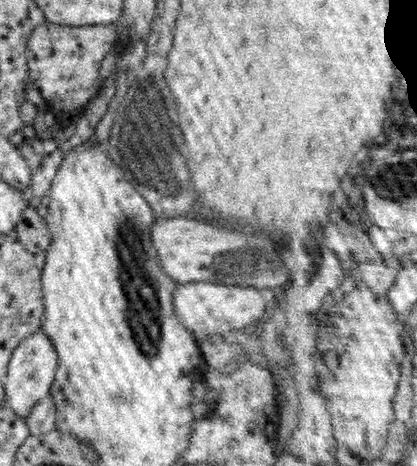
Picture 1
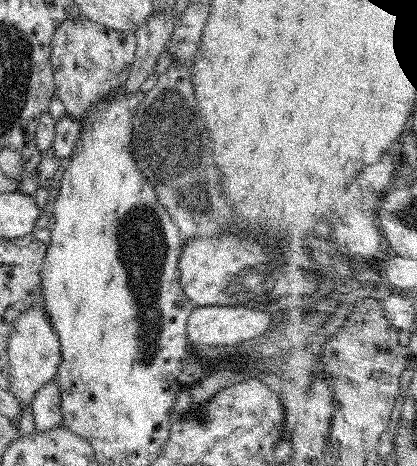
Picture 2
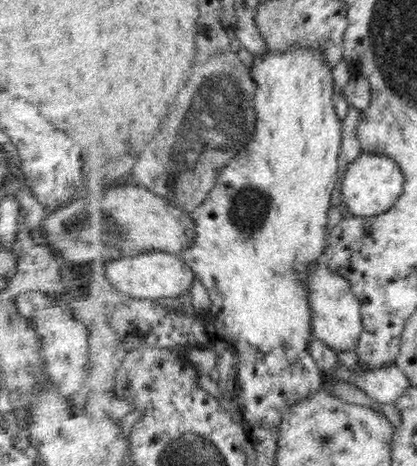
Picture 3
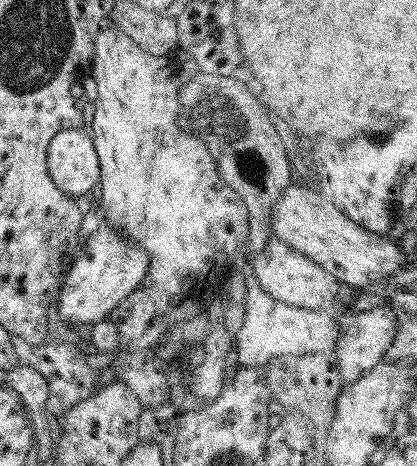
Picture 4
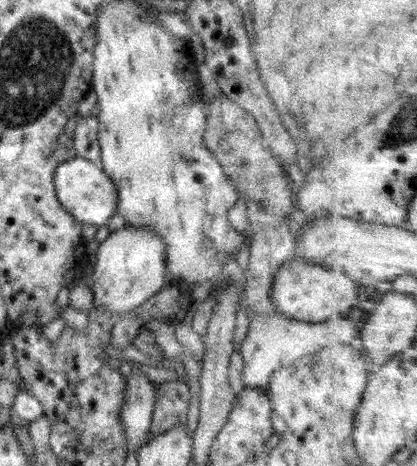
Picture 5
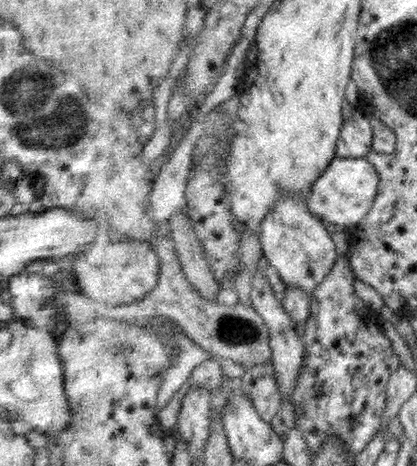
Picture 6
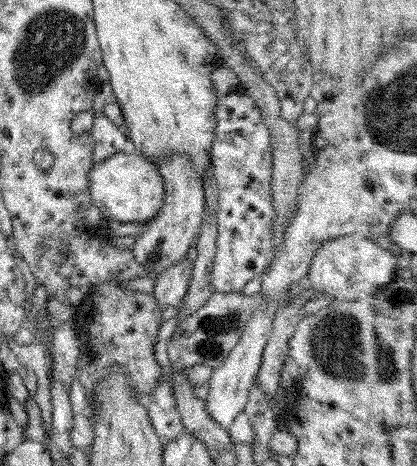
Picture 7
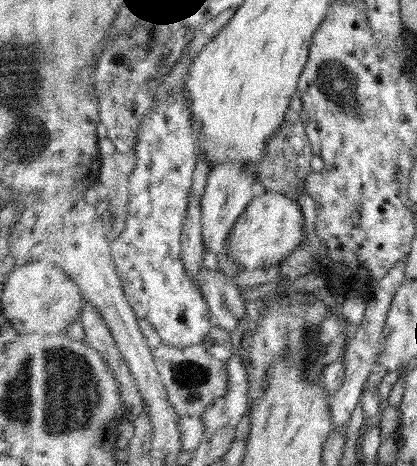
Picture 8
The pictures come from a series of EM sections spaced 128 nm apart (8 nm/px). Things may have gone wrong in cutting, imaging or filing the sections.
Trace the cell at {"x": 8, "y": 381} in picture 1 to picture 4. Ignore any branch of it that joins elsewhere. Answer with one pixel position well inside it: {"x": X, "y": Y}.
{"x": 111, "y": 268}

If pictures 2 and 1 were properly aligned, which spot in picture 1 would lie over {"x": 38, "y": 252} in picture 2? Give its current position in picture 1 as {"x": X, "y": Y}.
{"x": 45, "y": 251}

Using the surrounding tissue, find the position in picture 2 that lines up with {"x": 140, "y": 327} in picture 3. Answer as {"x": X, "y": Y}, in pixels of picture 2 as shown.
{"x": 260, "y": 368}

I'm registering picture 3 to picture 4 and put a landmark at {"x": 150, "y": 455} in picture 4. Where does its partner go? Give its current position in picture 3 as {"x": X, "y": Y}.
{"x": 261, "y": 457}

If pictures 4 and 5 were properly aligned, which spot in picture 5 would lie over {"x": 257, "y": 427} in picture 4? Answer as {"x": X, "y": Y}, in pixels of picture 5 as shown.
{"x": 266, "y": 439}

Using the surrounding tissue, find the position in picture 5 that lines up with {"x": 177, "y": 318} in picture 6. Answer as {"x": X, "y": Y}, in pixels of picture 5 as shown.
{"x": 257, "y": 330}

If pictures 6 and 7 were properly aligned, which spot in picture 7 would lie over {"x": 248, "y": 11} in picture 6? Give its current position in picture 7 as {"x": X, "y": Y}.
{"x": 208, "y": 15}

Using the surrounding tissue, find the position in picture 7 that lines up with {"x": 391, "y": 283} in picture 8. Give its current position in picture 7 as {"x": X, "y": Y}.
{"x": 19, "y": 244}

